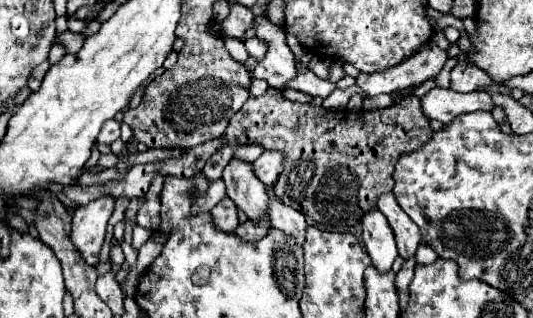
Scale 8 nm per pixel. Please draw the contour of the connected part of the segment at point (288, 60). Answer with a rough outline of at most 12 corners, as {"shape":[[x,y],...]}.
{"shape":[[257,16],[257,38],[269,42],[253,78],[285,90],[297,76],[285,30]]}

